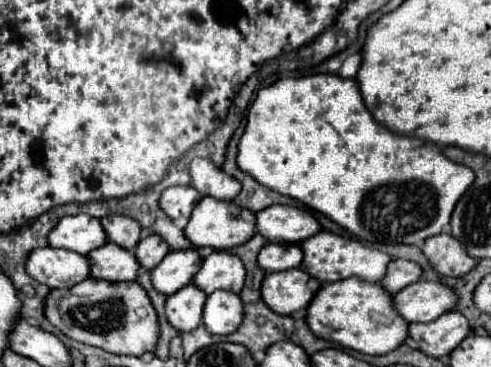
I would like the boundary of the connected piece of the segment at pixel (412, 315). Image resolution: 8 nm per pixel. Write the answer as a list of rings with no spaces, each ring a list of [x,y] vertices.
[[[416,281],[392,297],[400,317],[408,323],[426,323],[438,319],[442,313],[452,311],[458,297],[438,281]]]

